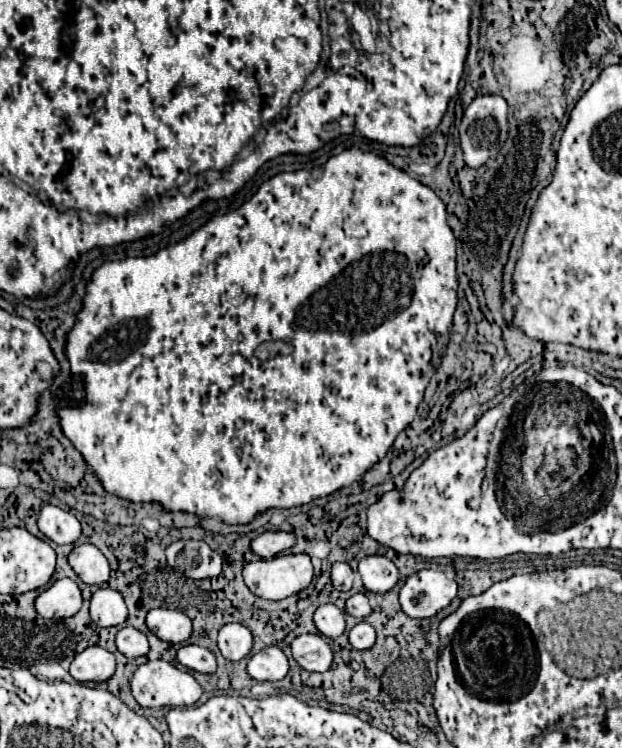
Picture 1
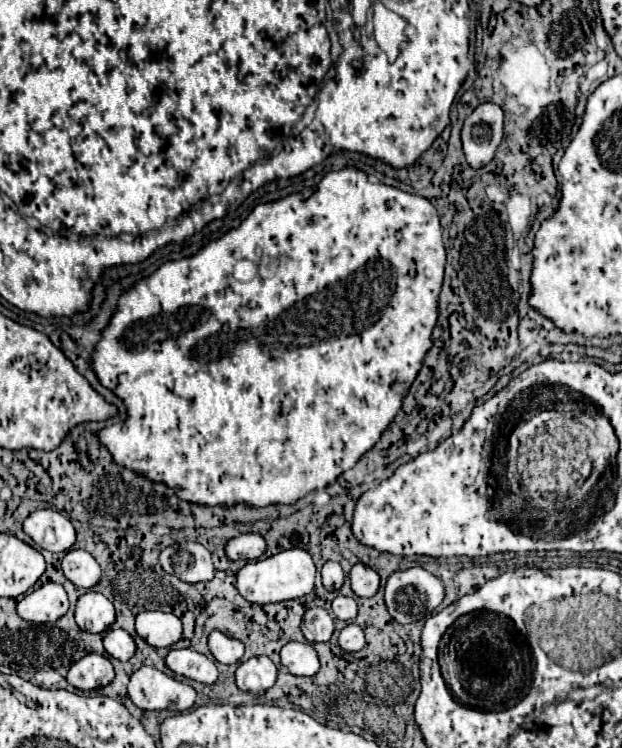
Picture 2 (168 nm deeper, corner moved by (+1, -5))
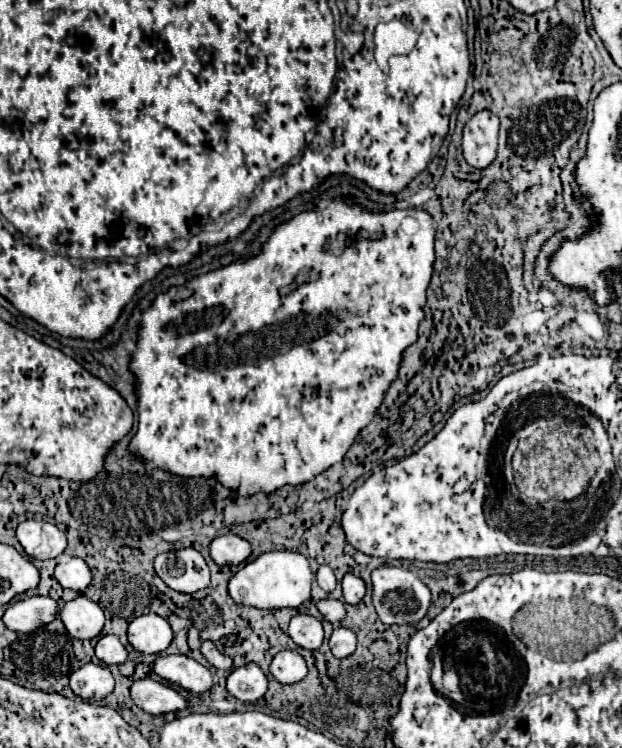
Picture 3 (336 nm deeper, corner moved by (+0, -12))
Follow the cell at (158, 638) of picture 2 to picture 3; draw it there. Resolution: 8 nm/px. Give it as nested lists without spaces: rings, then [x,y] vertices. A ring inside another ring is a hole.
[[[145,614],[129,622],[129,644],[143,654],[161,654],[173,640],[173,630],[167,620],[157,614]]]

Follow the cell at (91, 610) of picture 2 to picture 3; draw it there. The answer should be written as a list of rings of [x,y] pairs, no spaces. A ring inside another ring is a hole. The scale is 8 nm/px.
[[[79,596],[75,600],[65,602],[65,606],[61,608],[61,620],[65,630],[73,638],[87,640],[99,636],[105,622],[105,614],[95,602]]]

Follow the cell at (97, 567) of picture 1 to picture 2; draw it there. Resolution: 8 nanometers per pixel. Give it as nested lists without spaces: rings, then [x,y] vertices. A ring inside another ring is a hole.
[[[70,549],[62,559],[64,575],[82,589],[92,589],[100,581],[100,565],[96,559],[82,549]]]

